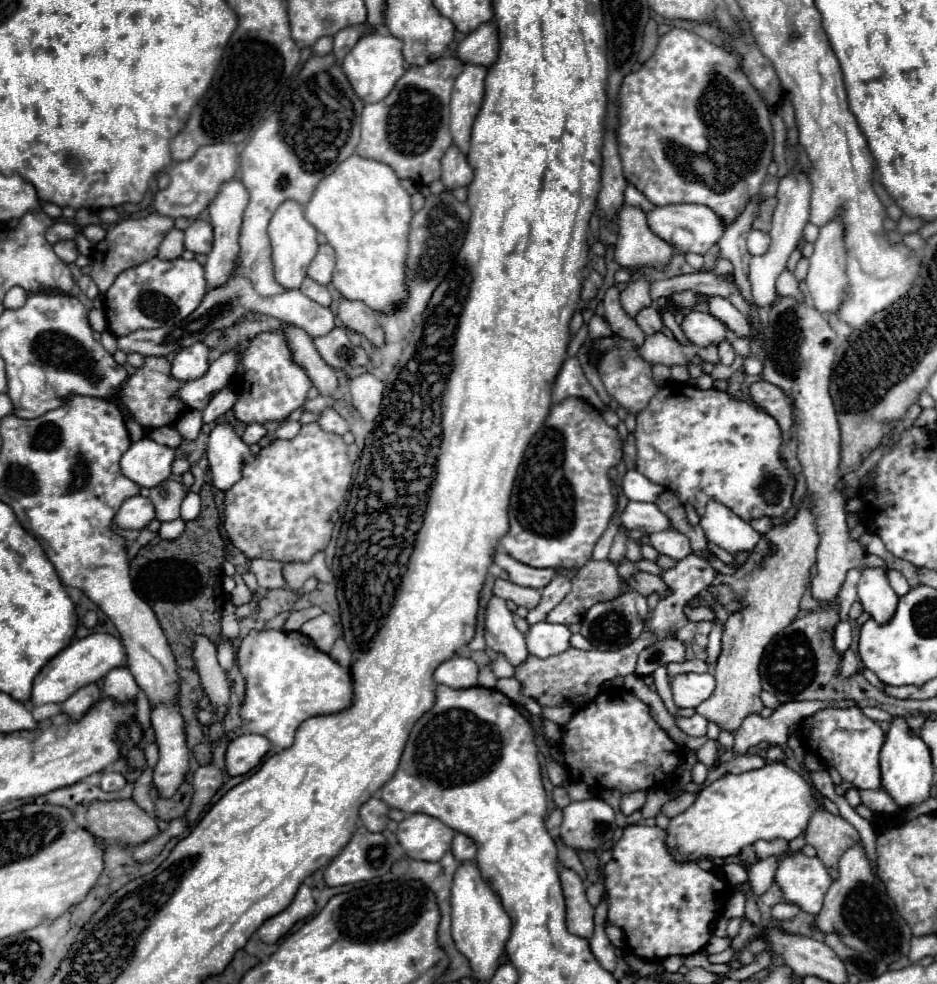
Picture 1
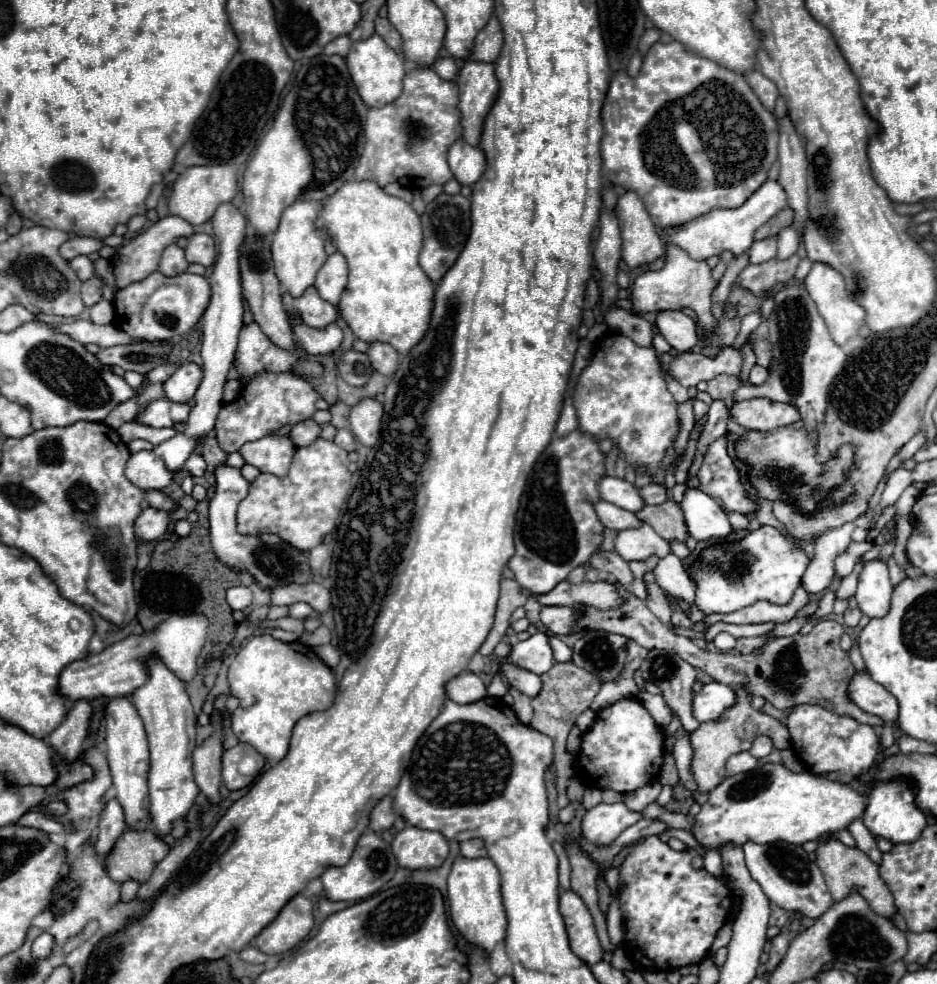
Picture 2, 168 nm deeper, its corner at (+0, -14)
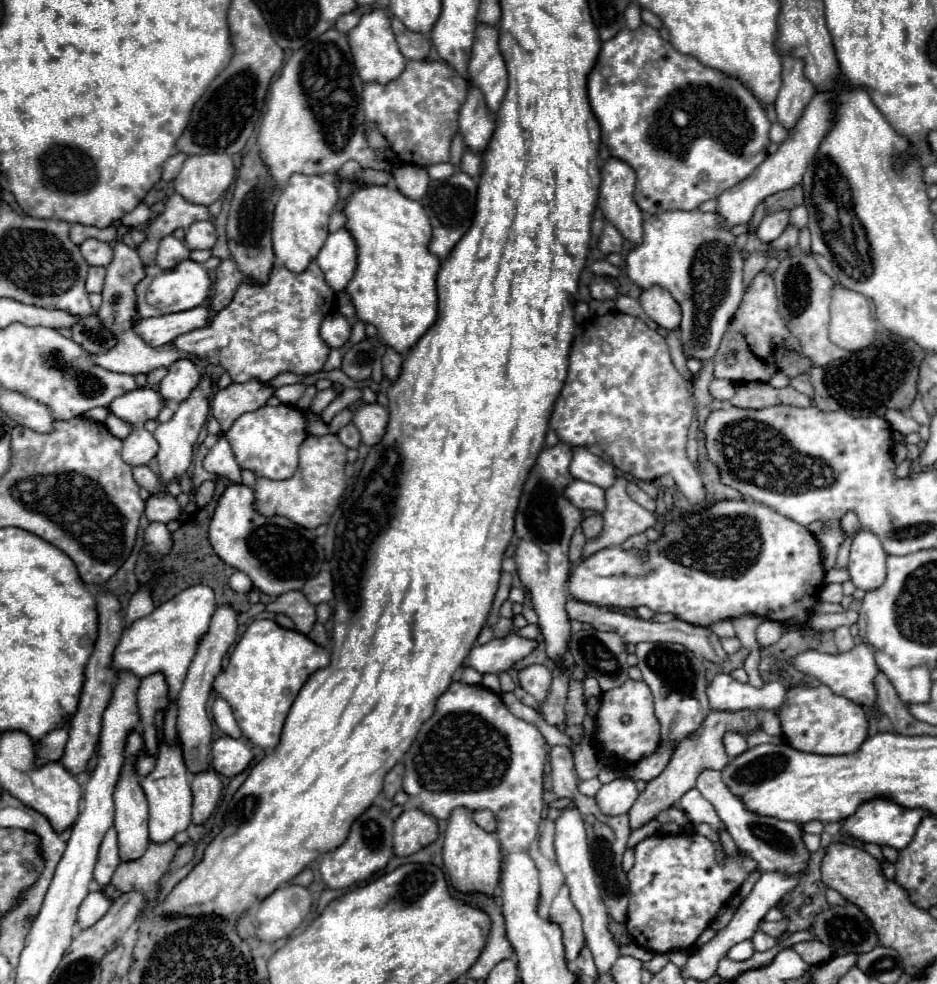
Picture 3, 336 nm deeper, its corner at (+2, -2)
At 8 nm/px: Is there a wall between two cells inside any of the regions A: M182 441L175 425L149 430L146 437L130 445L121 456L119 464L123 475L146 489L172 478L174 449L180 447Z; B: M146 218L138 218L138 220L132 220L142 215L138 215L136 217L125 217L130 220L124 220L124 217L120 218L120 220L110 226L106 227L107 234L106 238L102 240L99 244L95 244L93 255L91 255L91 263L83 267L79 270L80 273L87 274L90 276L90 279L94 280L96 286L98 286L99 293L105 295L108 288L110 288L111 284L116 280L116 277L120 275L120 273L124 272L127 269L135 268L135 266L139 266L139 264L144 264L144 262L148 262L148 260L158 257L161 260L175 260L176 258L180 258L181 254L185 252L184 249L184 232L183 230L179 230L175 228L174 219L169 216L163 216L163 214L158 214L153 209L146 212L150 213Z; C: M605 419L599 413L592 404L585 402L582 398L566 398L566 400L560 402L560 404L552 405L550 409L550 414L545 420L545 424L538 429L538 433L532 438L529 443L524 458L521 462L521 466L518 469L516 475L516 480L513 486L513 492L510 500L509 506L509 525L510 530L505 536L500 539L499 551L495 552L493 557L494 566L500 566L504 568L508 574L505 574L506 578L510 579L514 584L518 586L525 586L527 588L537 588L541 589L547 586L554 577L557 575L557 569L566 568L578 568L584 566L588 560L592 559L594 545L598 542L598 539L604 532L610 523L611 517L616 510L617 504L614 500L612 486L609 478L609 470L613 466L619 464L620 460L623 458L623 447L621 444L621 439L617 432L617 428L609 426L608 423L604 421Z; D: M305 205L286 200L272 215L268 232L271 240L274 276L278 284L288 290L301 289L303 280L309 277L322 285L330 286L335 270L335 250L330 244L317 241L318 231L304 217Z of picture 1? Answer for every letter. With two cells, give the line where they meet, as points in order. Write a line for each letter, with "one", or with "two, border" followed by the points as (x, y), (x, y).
A: two, border (146, 436), (161, 445), (174, 448)
B: two, border (174, 228), (161, 240), (156, 253), (157, 256)
C: two, border (500, 550), (533, 567), (553, 567), (556, 569)
D: two, border (319, 245), (317, 254), (307, 266), (307, 276)

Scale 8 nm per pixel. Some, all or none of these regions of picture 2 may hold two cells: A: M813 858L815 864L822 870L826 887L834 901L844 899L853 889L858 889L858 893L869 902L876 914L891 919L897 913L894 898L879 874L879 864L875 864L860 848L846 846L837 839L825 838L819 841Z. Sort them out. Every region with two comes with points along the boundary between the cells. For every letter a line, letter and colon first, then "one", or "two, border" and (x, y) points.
A: one

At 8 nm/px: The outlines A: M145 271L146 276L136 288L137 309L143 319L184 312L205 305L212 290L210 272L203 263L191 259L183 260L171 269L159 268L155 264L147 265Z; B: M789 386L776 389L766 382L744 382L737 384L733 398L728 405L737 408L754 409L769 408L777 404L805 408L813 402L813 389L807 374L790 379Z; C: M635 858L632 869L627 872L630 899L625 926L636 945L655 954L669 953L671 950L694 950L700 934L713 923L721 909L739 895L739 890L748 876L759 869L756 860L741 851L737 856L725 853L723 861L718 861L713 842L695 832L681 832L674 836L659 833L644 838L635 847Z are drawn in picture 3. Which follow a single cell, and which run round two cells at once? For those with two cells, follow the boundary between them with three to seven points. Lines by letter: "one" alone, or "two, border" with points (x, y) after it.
A: one
B: two, border (789, 384), (800, 391), (812, 399)
C: one

